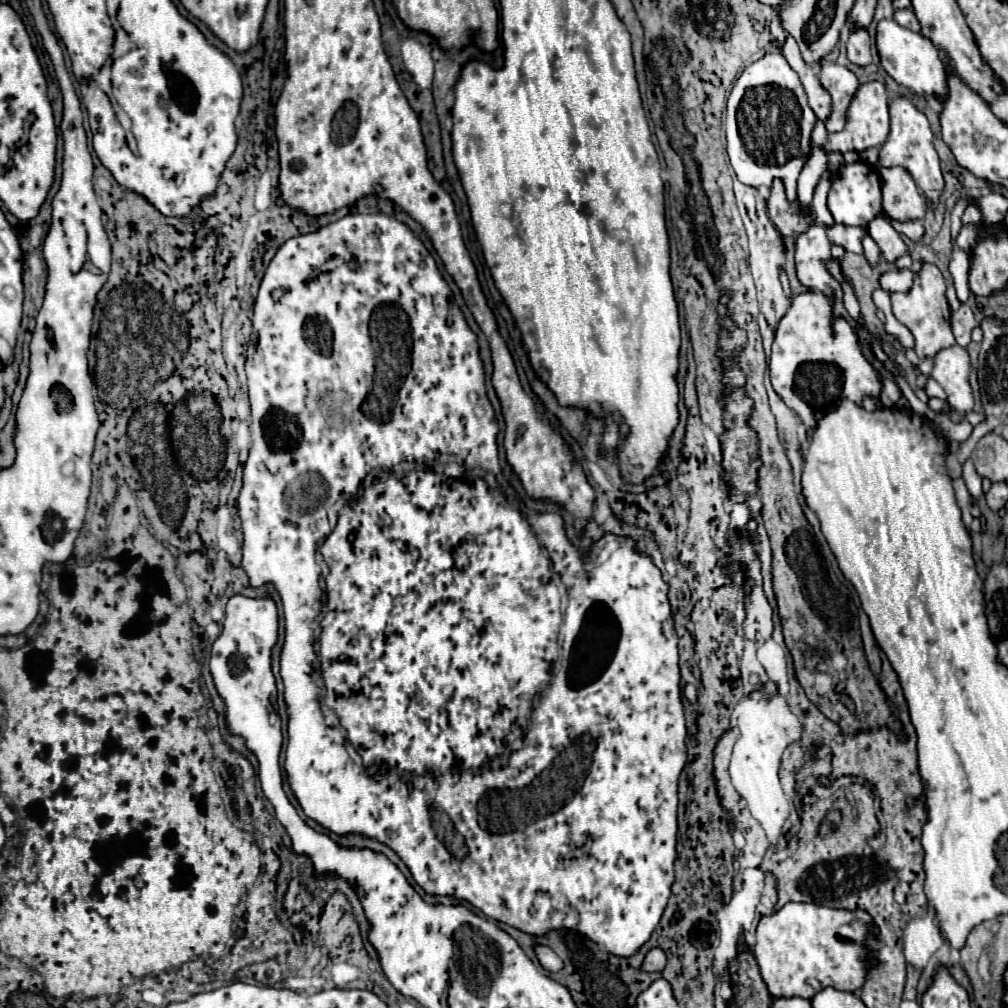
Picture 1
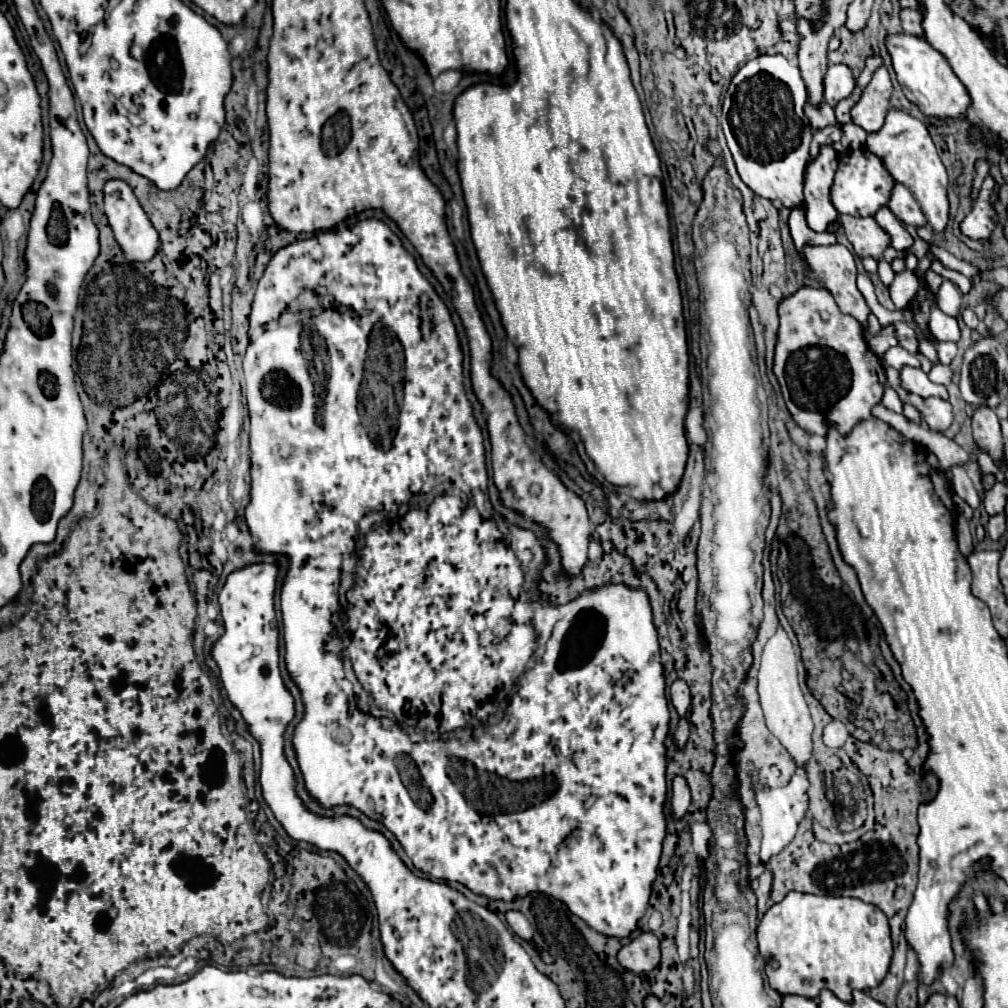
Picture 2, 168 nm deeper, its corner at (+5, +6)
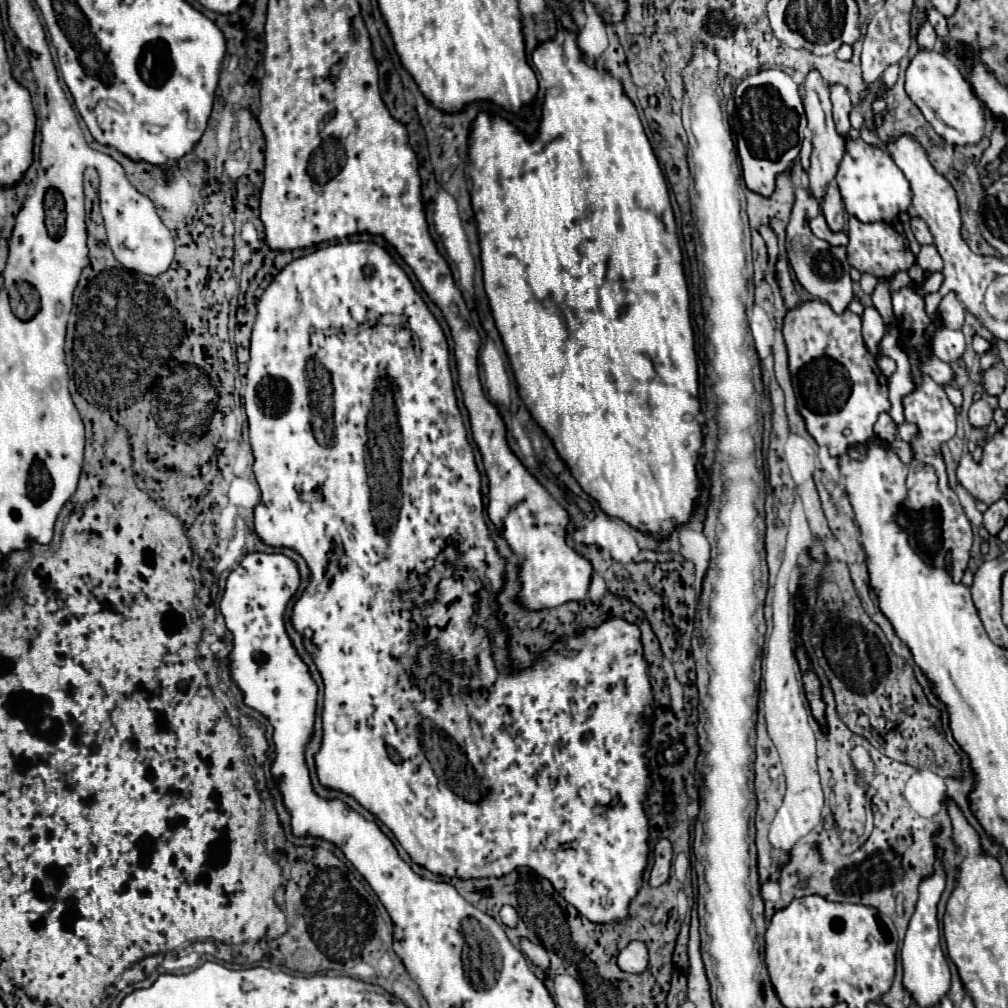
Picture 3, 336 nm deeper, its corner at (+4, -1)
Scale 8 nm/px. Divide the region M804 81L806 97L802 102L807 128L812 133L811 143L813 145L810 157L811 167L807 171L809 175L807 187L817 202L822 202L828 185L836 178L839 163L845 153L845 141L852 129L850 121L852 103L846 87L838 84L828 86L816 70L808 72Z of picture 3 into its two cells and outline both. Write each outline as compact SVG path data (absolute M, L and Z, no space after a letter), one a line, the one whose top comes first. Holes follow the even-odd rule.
M816 70L808 72L804 80L806 97L803 102L805 116L807 120L807 128L812 133L811 143L812 153L810 159L809 170L809 192L817 199L817 202L822 202L826 195L826 189L831 184L832 180L836 178L841 158L845 153L846 138L841 137L836 131L835 122L832 116L832 105L830 100L830 86L825 84L821 74Z
M830 85L830 100L836 131L841 137L847 138L849 131L852 129L850 121L852 103L849 91L843 85Z

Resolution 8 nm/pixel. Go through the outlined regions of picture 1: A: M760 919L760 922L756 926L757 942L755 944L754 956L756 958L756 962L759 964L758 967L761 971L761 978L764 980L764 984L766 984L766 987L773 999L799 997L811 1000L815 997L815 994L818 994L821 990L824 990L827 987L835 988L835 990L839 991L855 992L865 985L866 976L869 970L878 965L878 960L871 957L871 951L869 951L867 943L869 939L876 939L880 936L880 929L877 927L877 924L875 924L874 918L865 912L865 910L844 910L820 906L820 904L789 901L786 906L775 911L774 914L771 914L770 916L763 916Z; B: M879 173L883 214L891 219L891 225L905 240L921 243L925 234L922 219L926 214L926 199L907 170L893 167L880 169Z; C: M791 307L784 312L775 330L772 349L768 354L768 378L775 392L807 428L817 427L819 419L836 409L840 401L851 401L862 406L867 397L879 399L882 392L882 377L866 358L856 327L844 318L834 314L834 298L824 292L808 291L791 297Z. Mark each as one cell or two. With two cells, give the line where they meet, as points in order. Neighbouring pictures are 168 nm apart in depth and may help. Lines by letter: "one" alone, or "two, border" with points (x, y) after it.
A: one
B: two, border (891, 220), (906, 219), (921, 220)
C: one

